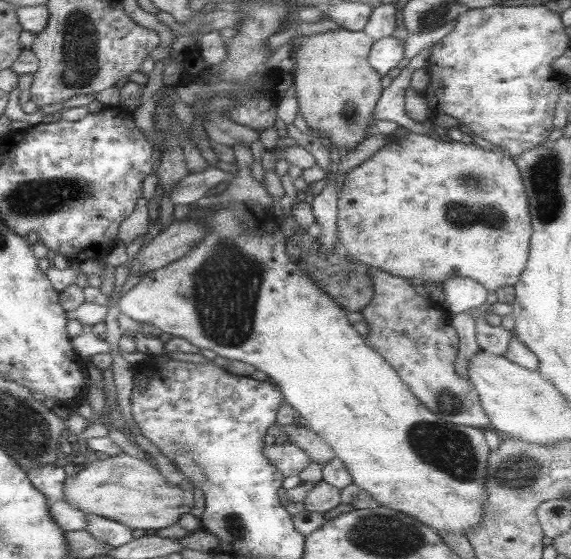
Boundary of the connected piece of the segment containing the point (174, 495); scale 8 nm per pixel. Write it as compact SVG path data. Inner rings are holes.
M124 453L108 457L103 460L86 461L85 467L78 473L68 471L62 484L63 499L68 505L83 511L85 514L94 514L106 519L121 523L133 529L164 529L177 523L178 519L192 509L194 499L190 490L180 489L178 486L166 482L154 464L148 460L130 457Z

